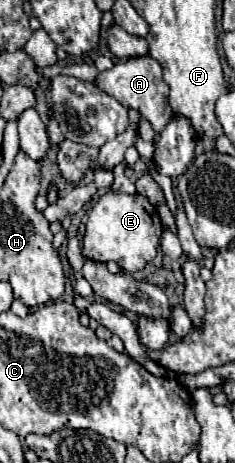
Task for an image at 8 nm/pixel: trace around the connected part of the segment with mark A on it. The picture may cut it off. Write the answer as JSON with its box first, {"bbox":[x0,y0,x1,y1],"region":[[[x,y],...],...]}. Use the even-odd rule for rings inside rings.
{"bbox":[94,56,172,144],"region":[[[142,56],[142,58],[130,58],[126,62],[118,62],[114,64],[114,68],[98,72],[94,84],[102,92],[116,98],[124,108],[132,108],[140,114],[142,120],[148,120],[154,130],[154,144],[158,142],[160,132],[172,120],[172,110],[168,106],[168,84],[162,80],[162,66],[154,58]]]}

